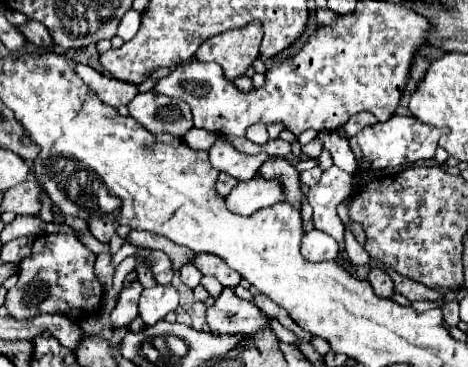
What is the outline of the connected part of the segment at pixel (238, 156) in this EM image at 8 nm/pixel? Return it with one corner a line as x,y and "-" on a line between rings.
224,137
216,139
216,143
210,147
208,155
210,155
210,163
218,171
224,171
238,181
252,179
256,175
256,171
260,169
262,161
266,159
266,153
252,157
252,155
244,155
244,153
236,151

